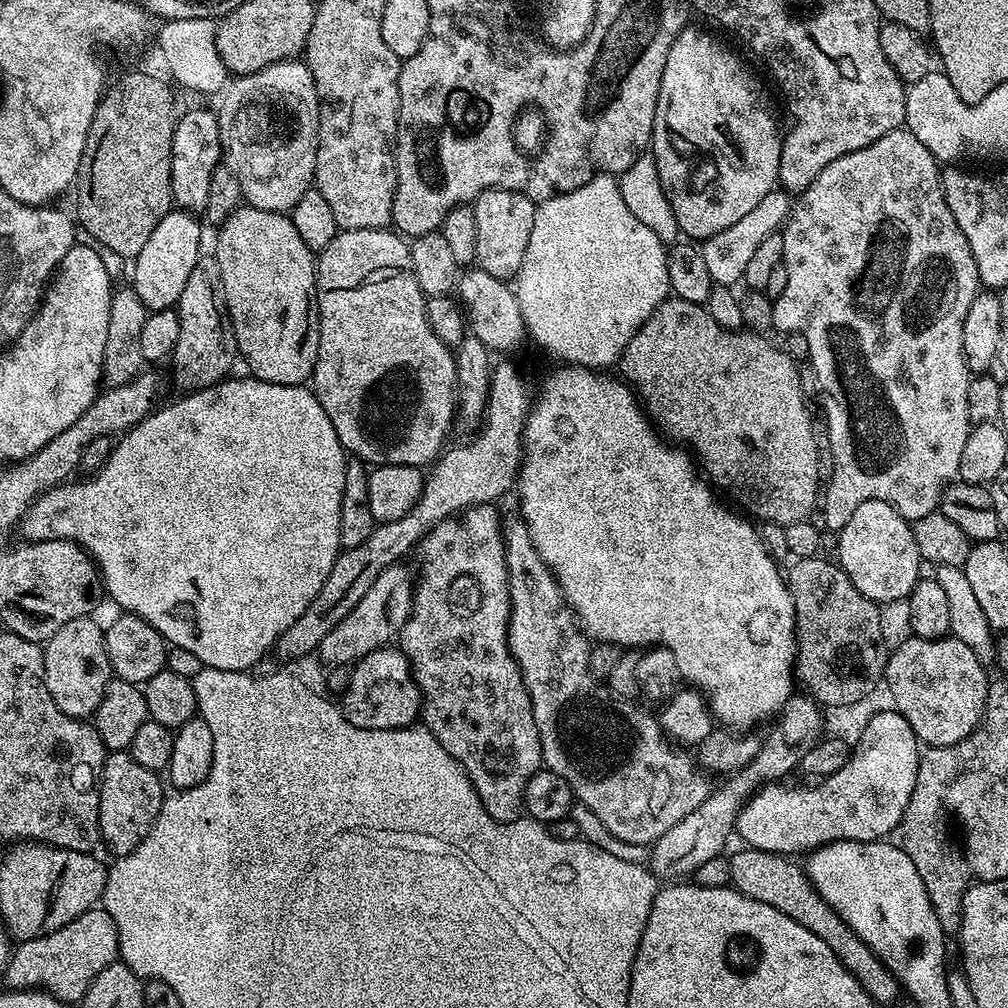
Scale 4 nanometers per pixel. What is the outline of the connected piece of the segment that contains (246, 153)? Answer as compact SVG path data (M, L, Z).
M300 58L283 60L277 64L266 66L257 72L251 72L245 76L237 76L224 88L222 98L224 98L224 101L221 102L220 108L218 107L222 160L223 163L228 165L230 170L234 170L238 182L242 182L242 194L245 201L258 210L270 210L271 212L283 212L285 214L291 213L293 206L298 202L298 198L302 198L302 194L306 194L308 189L313 187L316 174L316 147L320 137L320 99L316 93L314 78L310 74L307 63Z

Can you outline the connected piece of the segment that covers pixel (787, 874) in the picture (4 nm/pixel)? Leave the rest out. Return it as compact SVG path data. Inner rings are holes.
M741 847L741 852L731 853L730 874L732 875L731 887L736 891L754 898L758 902L766 902L766 906L774 906L774 910L782 910L786 918L794 918L794 922L802 922L806 930L811 930L834 950L834 954L858 978L858 982L870 994L870 998L876 1001L877 1005L892 1004L896 995L901 995L902 989L895 976L889 972L887 966L878 959L846 926L846 922L829 904L824 901L822 894L810 882L807 871L795 864L795 859L779 852L767 852L757 848Z

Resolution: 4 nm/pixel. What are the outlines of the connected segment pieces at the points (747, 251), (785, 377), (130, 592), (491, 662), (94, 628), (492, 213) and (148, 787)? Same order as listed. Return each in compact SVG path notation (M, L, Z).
M774 190L770 194L766 194L766 198L762 198L762 202L758 202L758 206L754 206L754 210L750 210L750 214L746 214L741 220L734 222L734 226L726 226L726 230L703 241L699 245L699 250L702 259L706 261L706 266L710 269L713 285L736 286L736 283L739 285L746 274L746 266L750 262L750 257L758 250L759 244L764 239L770 238L770 234L783 229L789 211L789 193Z
M669 298L662 301L656 307L654 314L650 314L650 318L646 318L646 322L638 330L638 334L634 334L634 338L630 338L624 355L620 358L618 372L621 372L619 372L619 375L634 389L644 411L654 421L655 427L669 441L675 442L680 446L688 446L688 443L692 443L693 449L691 448L691 451L694 453L703 475L717 489L725 488L741 504L739 507L749 517L755 518L760 522L768 521L787 526L792 523L807 521L812 516L810 515L812 507L815 504L817 507L818 497L822 492L822 476L820 480L820 448L816 445L816 432L812 429L812 416L808 413L807 402L804 401L804 388L800 385L800 372L796 369L795 362L782 349L775 348L768 339L769 337L767 335L757 334L747 330L741 330L739 332L726 330L722 326L718 326L718 322L714 322L714 318L710 318L705 305L696 304L687 298Z
M225 378L218 384L211 384L209 388L189 391L181 395L184 396L181 400L149 412L115 441L108 461L84 478L88 480L73 479L43 492L28 508L18 525L18 531L28 542L72 540L79 544L96 561L107 599L112 599L120 610L150 622L150 626L154 626L154 630L158 630L158 634L162 634L171 647L191 650L206 668L246 672L255 669L255 664L268 651L271 653L275 649L280 635L290 630L298 618L302 618L306 606L314 602L314 594L322 590L322 582L326 582L326 578L330 578L330 570L334 570L334 562L342 551L342 490L346 486L348 460L344 448L338 442L338 434L334 434L330 418L326 418L326 410L322 410L311 387L271 384L255 378L232 379Z
M476 504L473 508L467 508L456 512L450 518L438 522L434 530L430 530L418 545L420 552L420 576L415 577L414 591L412 593L412 613L404 623L404 629L398 637L398 647L412 666L412 677L420 688L422 697L422 724L446 746L446 754L450 754L464 768L464 773L470 778L472 788L478 794L482 806L486 806L486 814L503 824L509 824L521 819L524 812L524 791L526 782L535 772L540 771L544 759L542 758L542 742L538 734L538 722L534 722L534 710L530 702L530 694L524 685L524 679L520 673L520 667L516 659L512 657L512 651L508 645L508 619L512 613L510 606L510 590L508 589L508 567L504 557L504 533L502 531L502 516L495 512L492 504Z
M86 615L74 618L74 622L66 622L66 626L62 626L62 630L55 632L43 645L44 681L46 690L50 690L50 698L54 698L58 710L81 718L95 713L108 681L114 676L104 645L104 628L92 619L91 615Z
M491 188L477 196L471 205L474 210L474 222L478 229L476 264L486 274L505 282L511 281L526 258L526 246L530 242L530 230L534 230L534 214L537 201L523 192L509 188Z
M126 750L108 752L105 755L104 769L100 775L98 822L103 847L108 847L113 857L129 856L134 846L138 846L138 842L142 842L142 838L150 834L166 795L165 781L160 779L157 773L146 770L146 766L134 762L134 758Z

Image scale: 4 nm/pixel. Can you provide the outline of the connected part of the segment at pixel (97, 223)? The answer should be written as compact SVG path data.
M128 72L113 88L111 85L100 98L90 134L86 138L86 146L82 150L82 162L78 166L74 185L74 216L79 227L83 231L85 228L101 249L109 248L116 256L135 258L142 246L146 246L150 234L154 234L158 222L162 222L162 218L166 218L166 214L174 208L170 162L178 107L176 108L176 96L172 93L173 85L165 80L159 80L148 72Z

